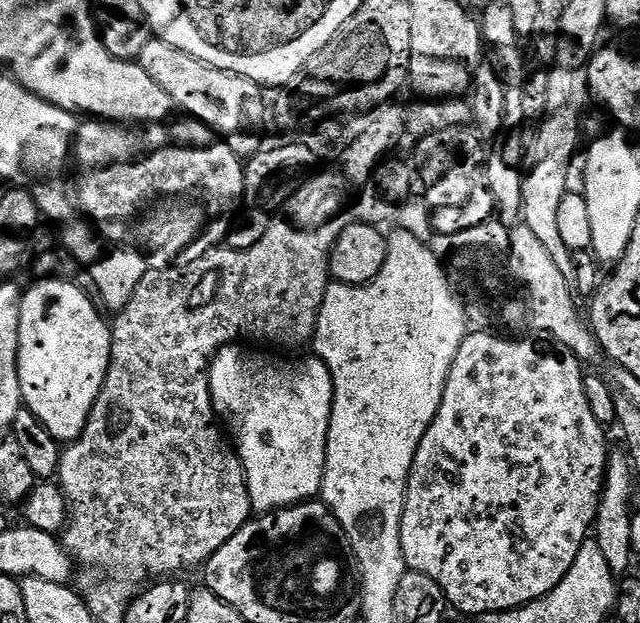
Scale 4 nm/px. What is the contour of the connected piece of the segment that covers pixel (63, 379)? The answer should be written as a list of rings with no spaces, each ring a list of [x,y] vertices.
[[[39,281],[28,293],[26,290],[22,294],[19,302],[19,382],[23,392],[23,405],[30,413],[37,415],[37,419],[41,419],[41,423],[49,431],[49,435],[53,435],[53,439],[57,439],[61,443],[76,441],[85,431],[89,411],[99,397],[101,387],[105,383],[107,368],[111,362],[111,325],[103,322],[103,317],[95,310],[94,303],[79,288],[80,286],[73,281]]]

